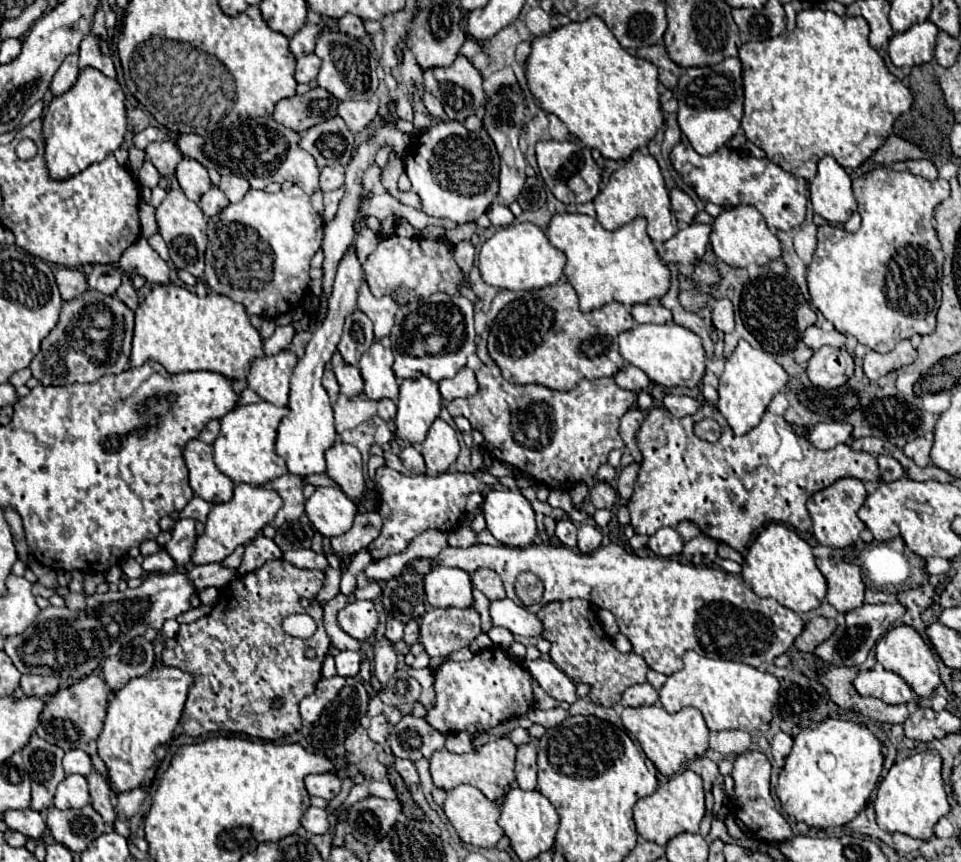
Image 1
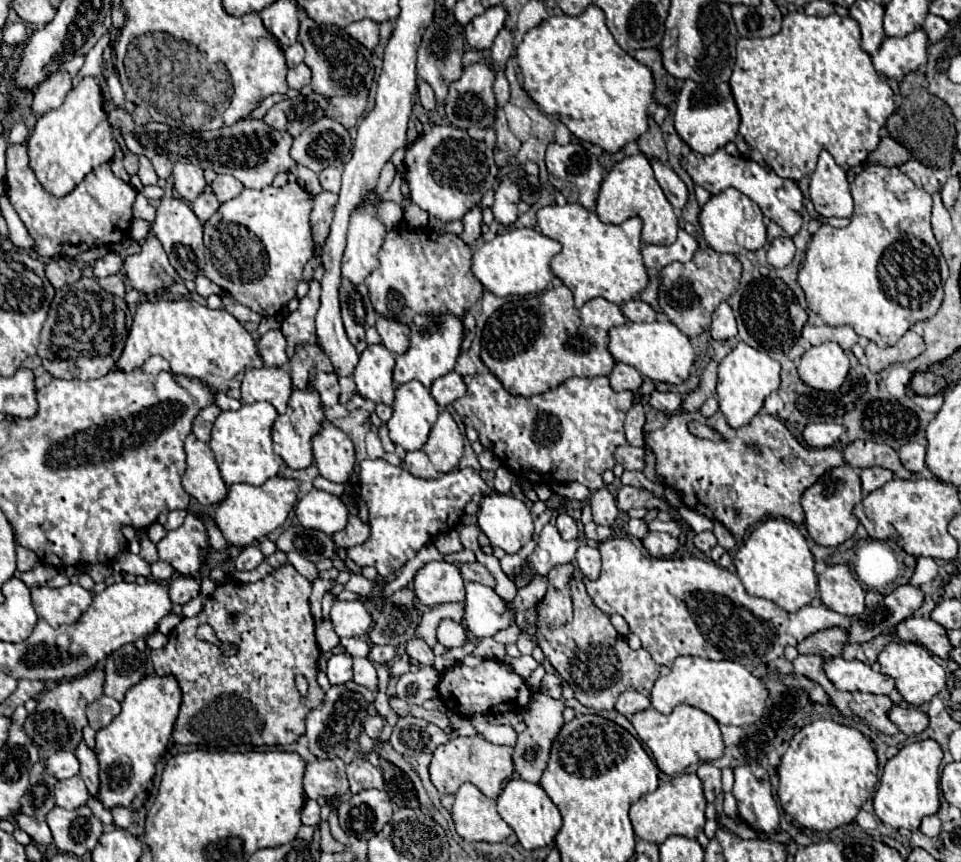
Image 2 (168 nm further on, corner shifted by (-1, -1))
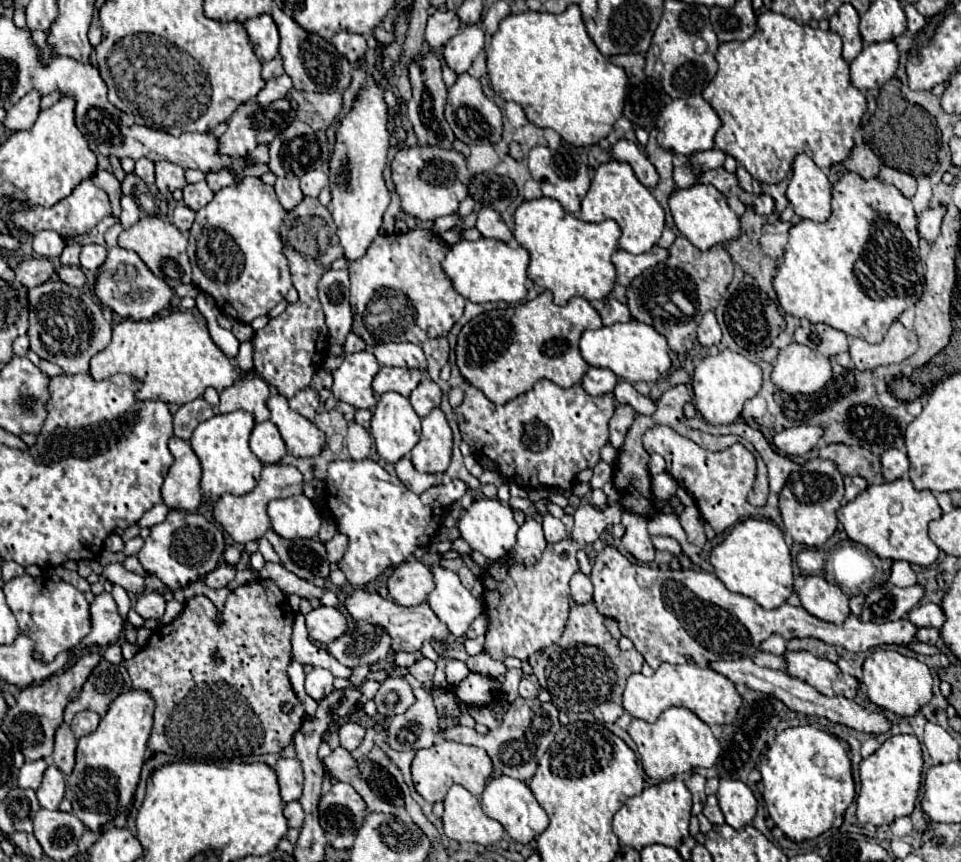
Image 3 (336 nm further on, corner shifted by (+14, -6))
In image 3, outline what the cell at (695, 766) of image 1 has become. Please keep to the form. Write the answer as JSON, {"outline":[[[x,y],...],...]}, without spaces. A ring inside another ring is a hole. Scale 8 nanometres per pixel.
{"outline":[[[691,774],[687,780],[685,780],[689,792],[693,794],[693,814],[699,814],[705,806],[705,776],[701,774]]]}

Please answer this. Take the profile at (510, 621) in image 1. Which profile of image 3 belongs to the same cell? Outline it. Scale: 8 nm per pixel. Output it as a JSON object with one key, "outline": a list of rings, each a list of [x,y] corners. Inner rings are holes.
{"outline":[[[433,566],[431,572],[435,576],[435,590],[429,594],[427,604],[449,628],[449,632],[461,638],[473,620],[483,612],[483,608],[479,606],[477,598],[461,584],[457,574],[441,566]]]}

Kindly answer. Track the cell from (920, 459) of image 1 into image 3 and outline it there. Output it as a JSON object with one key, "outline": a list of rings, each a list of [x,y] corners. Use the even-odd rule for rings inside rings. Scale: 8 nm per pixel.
{"outline":[[[897,448],[885,450],[885,454],[881,454],[881,464],[883,464],[885,480],[889,480],[889,482],[897,480],[909,472],[909,458],[905,452],[901,452]]]}

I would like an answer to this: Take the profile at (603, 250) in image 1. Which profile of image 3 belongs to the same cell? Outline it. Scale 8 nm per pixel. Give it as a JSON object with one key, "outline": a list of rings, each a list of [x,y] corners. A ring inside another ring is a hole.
{"outline":[[[539,198],[527,200],[515,210],[513,234],[531,254],[527,276],[537,286],[551,290],[555,304],[565,306],[575,296],[603,300],[615,288],[615,264],[611,262],[611,256],[619,248],[621,228],[617,222],[605,220],[589,224],[569,214],[557,200]]]}

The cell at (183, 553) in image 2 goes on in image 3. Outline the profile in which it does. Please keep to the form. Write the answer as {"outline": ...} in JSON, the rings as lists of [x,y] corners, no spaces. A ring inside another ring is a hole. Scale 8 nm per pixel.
{"outline":[[[171,510],[165,522],[151,528],[151,534],[145,540],[137,558],[149,574],[157,574],[157,578],[161,578],[161,582],[165,582],[171,592],[175,592],[189,582],[205,578],[211,570],[215,570],[219,566],[223,550],[223,530],[215,522],[209,522],[201,514]]]}

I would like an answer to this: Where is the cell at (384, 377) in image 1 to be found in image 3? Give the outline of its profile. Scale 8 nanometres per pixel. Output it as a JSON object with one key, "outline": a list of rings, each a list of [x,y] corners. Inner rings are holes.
{"outline":[[[363,350],[345,354],[341,366],[333,370],[331,392],[339,402],[347,402],[355,408],[373,410],[377,404],[371,382],[379,372],[379,362],[373,352]]]}

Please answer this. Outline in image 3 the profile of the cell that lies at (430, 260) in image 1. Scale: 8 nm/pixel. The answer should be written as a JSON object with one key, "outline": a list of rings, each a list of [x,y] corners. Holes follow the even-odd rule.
{"outline":[[[409,230],[391,236],[377,236],[367,254],[349,266],[351,276],[351,306],[353,306],[353,332],[361,336],[371,348],[373,342],[411,342],[423,344],[425,340],[447,336],[453,324],[463,316],[465,298],[453,288],[451,280],[441,268],[447,254],[445,244],[431,230]]]}

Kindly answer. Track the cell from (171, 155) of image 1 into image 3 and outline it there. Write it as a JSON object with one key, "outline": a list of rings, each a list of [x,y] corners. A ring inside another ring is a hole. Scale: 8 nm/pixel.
{"outline":[[[147,158],[137,160],[135,162],[135,174],[139,178],[143,178],[147,184],[153,184],[155,182],[155,166],[153,166],[153,162],[147,160]]]}

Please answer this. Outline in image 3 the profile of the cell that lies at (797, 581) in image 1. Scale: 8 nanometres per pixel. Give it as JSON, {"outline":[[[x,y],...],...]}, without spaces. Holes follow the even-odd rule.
{"outline":[[[747,518],[713,548],[711,564],[717,578],[741,596],[755,600],[763,608],[779,608],[793,594],[793,558],[783,532],[767,518]]]}

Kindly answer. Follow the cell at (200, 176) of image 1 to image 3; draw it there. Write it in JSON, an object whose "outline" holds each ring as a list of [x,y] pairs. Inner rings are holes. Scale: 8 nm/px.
{"outline":[[[157,162],[157,188],[161,194],[171,194],[175,190],[183,190],[187,186],[185,182],[185,170],[171,162]]]}

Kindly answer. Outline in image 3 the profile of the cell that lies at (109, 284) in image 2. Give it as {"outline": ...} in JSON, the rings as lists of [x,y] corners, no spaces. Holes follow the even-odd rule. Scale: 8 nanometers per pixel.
{"outline":[[[63,266],[63,268],[57,270],[57,276],[59,276],[65,284],[75,286],[75,288],[83,288],[83,286],[89,284],[89,280],[87,280],[87,276],[83,274],[81,268],[69,268],[69,266]]]}

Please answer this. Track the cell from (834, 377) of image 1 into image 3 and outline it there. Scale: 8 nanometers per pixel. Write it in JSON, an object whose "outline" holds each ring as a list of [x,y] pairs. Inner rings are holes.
{"outline":[[[791,342],[779,352],[771,380],[787,394],[813,394],[831,380],[831,362],[821,352]]]}

